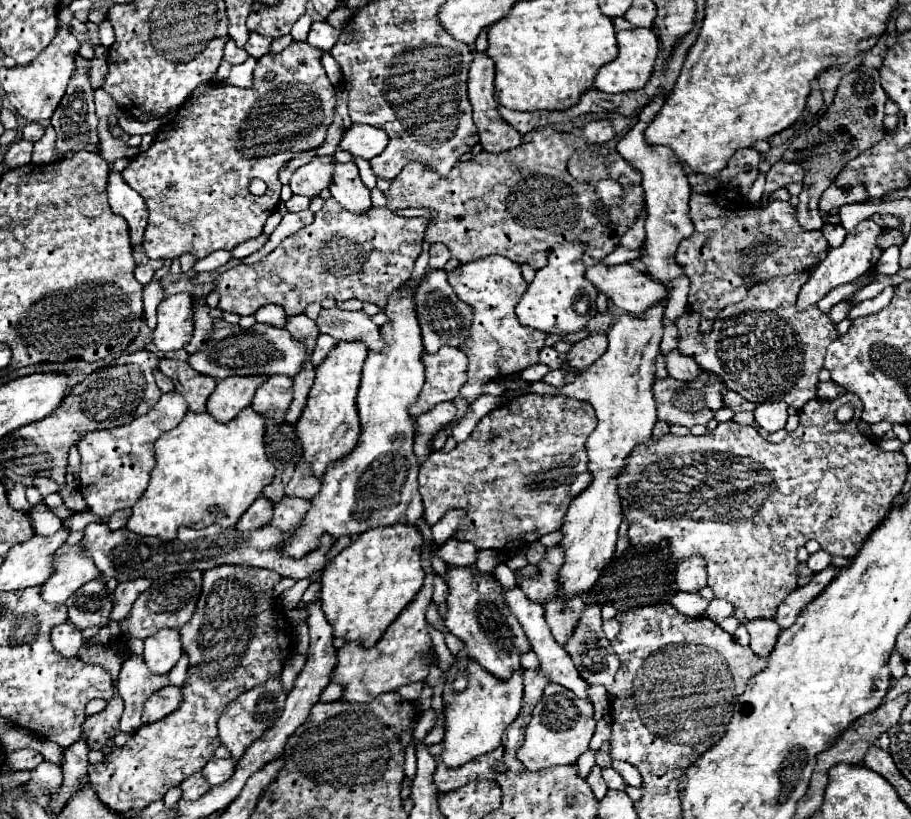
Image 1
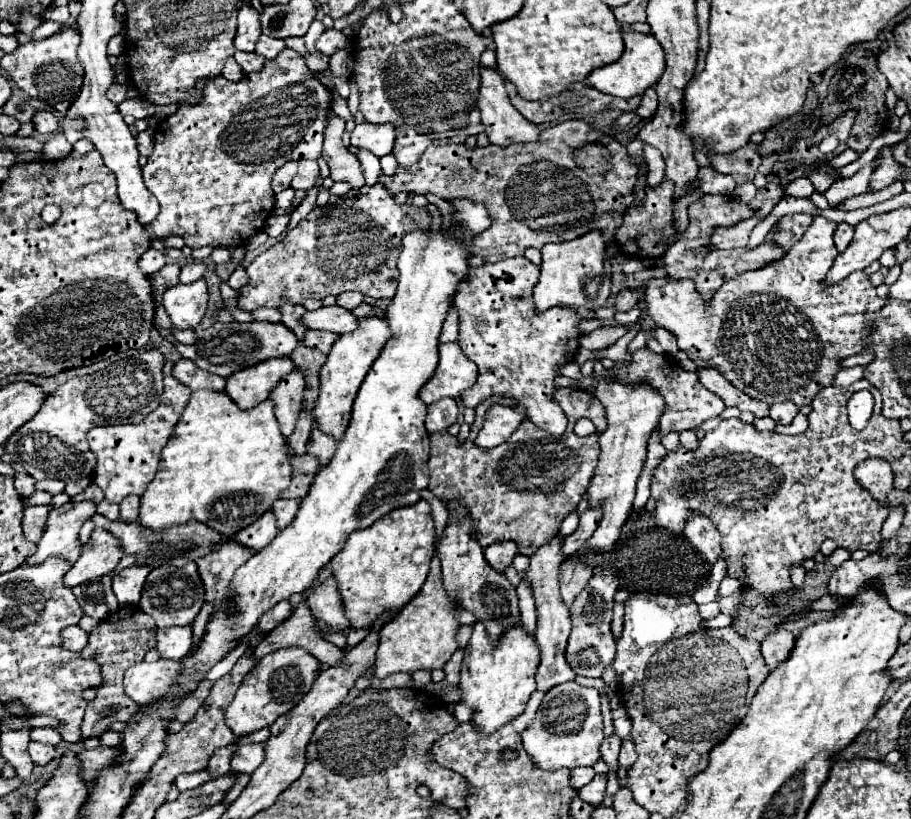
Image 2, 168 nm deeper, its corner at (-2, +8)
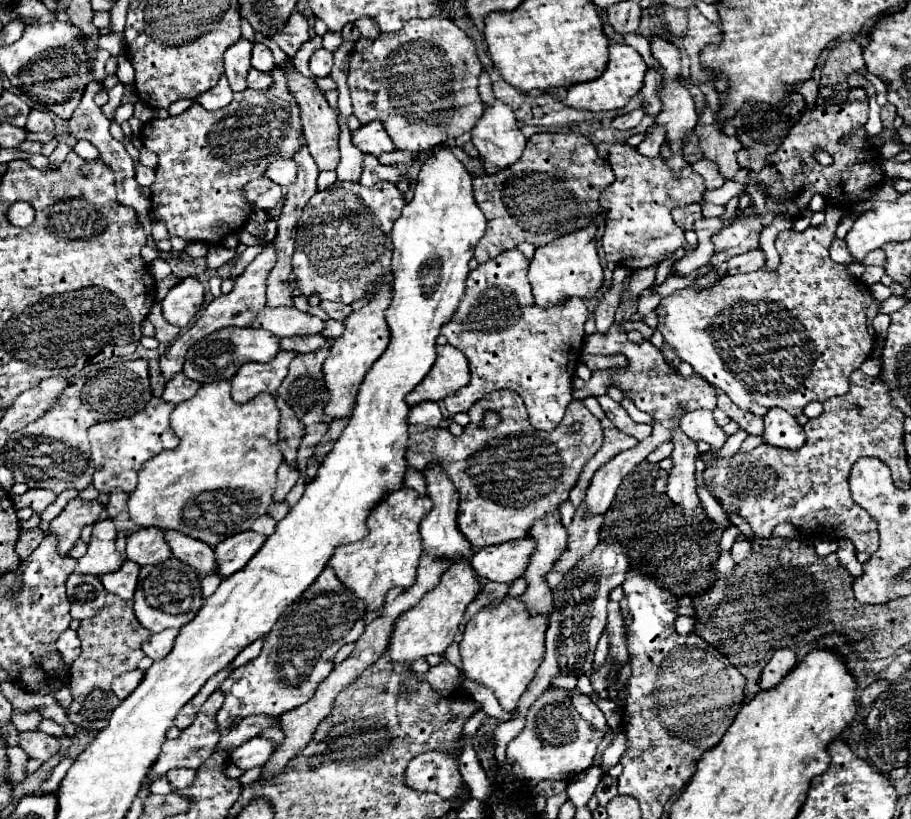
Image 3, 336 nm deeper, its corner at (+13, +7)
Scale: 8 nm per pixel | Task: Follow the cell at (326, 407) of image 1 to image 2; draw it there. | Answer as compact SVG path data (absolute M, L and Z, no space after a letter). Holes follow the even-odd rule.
M365 316L359 318L359 326L357 330L339 336L339 340L335 342L335 346L331 348L327 362L321 370L321 392L317 398L317 406L315 406L315 416L317 416L317 424L323 432L335 436L335 440L341 440L343 432L347 430L349 418L351 418L351 408L353 408L353 400L359 392L361 382L365 380L371 364L377 360L377 356L381 354L381 350L385 348L387 340L391 338L391 328L385 320L385 316Z

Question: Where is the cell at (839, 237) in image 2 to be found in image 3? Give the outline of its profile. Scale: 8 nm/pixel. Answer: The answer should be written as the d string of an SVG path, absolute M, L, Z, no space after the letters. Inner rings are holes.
M838 237L832 239L830 257L832 257L832 261L842 263L842 265L850 265L850 263L852 263L852 257L850 257L848 251L846 251L846 243L844 243L844 239L838 239Z

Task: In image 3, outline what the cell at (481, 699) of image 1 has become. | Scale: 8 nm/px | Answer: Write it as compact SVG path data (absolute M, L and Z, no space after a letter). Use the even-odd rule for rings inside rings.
M508 597L508 601L478 611L468 621L462 641L458 643L462 657L462 679L470 679L490 689L496 695L500 707L506 713L512 713L544 659L546 627L548 621L544 617L530 617L518 597Z

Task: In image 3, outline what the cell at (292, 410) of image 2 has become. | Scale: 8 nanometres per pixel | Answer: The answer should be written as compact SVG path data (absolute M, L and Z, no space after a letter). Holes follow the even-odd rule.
M274 395L276 405L280 409L280 433L278 433L278 447L284 455L284 459L290 465L296 465L296 449L300 443L300 437L304 433L302 421L294 415L294 411L284 403L280 395Z

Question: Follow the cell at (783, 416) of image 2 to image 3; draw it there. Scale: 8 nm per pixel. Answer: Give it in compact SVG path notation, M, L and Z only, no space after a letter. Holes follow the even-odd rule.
M772 407L768 415L764 415L764 441L774 447L784 449L798 449L804 445L804 431L796 423L792 415L788 415L784 409Z

